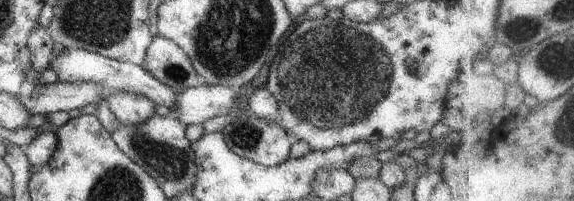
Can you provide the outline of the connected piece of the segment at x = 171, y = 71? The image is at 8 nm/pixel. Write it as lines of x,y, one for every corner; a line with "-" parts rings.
155,36
147,47
143,68
177,92
199,84
198,74
185,51
165,37

